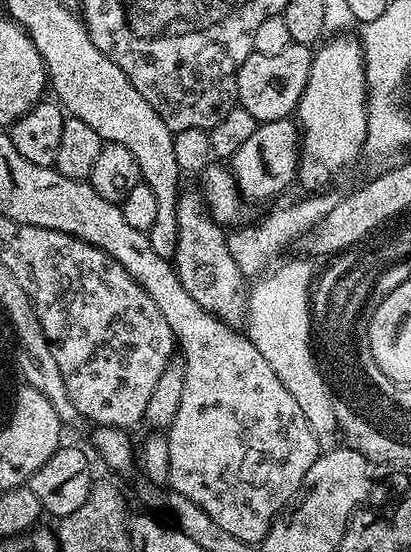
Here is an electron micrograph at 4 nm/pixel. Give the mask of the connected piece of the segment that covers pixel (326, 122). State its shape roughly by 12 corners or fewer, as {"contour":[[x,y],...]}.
{"contour":[[361,43],[313,53],[296,184],[321,193],[366,147]]}

